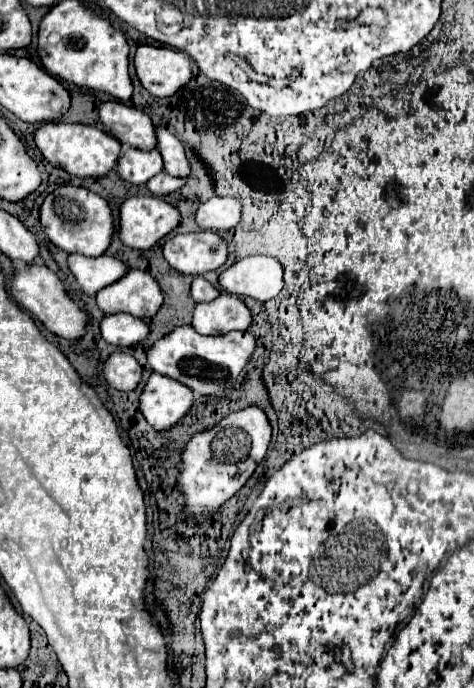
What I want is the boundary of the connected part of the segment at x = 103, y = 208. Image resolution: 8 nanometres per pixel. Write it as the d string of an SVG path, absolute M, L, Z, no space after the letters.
M60 186L50 192L40 206L40 226L54 246L84 256L104 254L112 238L112 214L108 202L82 186Z

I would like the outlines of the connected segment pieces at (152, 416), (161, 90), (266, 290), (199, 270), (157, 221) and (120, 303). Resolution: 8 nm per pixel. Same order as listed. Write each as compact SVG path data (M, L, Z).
M152 372L140 392L140 412L156 430L168 430L188 412L192 400L188 386Z
M140 44L134 54L134 68L140 84L156 98L172 96L192 78L188 54L154 44Z
M248 256L236 260L218 276L218 284L228 294L250 296L258 302L266 302L280 294L282 264L270 256Z
M208 230L176 234L166 240L162 252L176 272L190 276L198 276L220 268L228 256L224 240Z
M132 196L120 206L120 242L134 250L148 250L180 222L178 210L158 196Z
M128 270L120 280L96 294L96 304L104 314L126 312L136 318L150 318L162 306L162 292L156 280L142 270Z

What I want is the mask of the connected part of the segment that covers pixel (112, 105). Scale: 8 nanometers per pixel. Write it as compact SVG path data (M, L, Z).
M104 102L98 110L100 122L122 144L130 144L138 150L154 150L156 134L152 120L138 108L124 102Z

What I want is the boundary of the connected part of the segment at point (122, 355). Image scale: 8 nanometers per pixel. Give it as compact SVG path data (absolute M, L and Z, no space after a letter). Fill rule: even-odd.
M114 352L108 356L108 360L102 366L102 374L108 386L114 390L130 392L136 388L142 376L142 366L132 354L126 352Z

